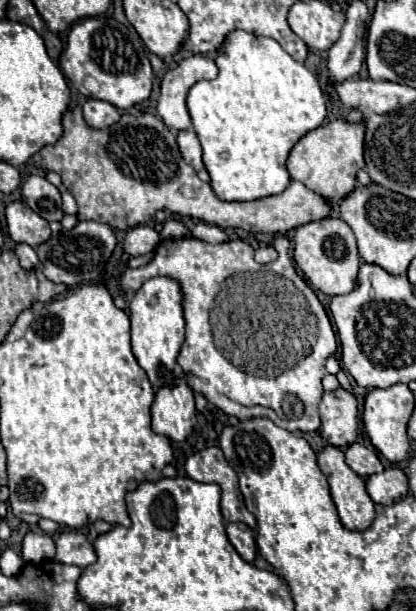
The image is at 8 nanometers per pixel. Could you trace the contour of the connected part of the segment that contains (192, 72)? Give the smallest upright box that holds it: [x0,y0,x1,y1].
[156,54,218,130]

